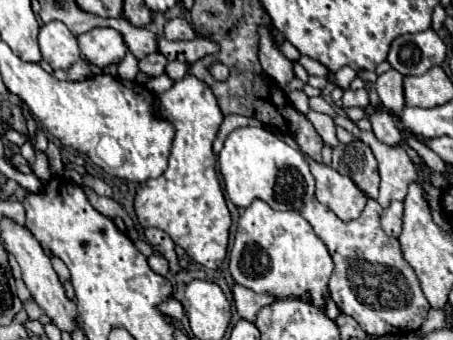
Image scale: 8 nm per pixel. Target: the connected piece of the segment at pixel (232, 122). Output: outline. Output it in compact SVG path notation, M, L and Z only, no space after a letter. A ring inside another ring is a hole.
M231 114L230 116L224 117L222 124L219 127L217 133L216 143L215 140L213 142L213 151L217 155L223 147L215 147L218 141L218 145L223 146L225 138L229 135L233 130L238 127L243 126L257 126L259 122L250 117L245 117L237 114Z

